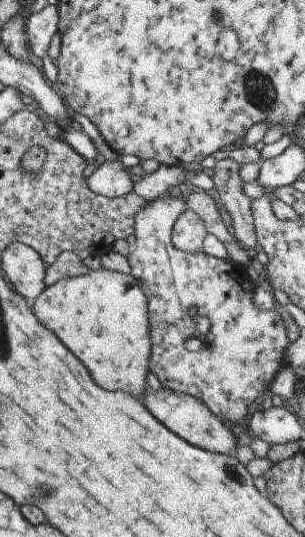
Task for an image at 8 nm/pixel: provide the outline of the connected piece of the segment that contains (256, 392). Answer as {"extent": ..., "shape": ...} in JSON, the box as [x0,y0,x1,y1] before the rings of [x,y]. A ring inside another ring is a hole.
{"extent":[127,192,288,428],"shape":[[[165,192],[160,194],[160,196],[153,201],[146,202],[144,208],[140,208],[134,215],[134,250],[128,253],[127,260],[130,266],[129,273],[135,278],[146,298],[147,314],[150,322],[150,344],[152,344],[150,347],[150,360],[148,360],[148,371],[152,372],[152,374],[158,378],[162,387],[170,391],[176,391],[188,394],[188,396],[196,397],[196,400],[200,400],[200,402],[202,402],[214,416],[219,417],[222,422],[233,428],[238,423],[245,423],[243,418],[248,417],[248,405],[252,404],[253,400],[256,400],[262,392],[269,388],[268,385],[275,374],[284,367],[282,362],[282,352],[284,352],[284,348],[288,346],[288,338],[286,337],[286,332],[284,331],[280,315],[275,308],[266,310],[266,312],[262,312],[260,308],[254,308],[251,299],[253,286],[251,285],[250,279],[247,277],[246,269],[242,265],[229,261],[228,259],[220,260],[202,252],[196,252],[196,254],[182,252],[181,250],[176,250],[176,248],[172,246],[170,229],[173,227],[173,221],[177,219],[186,208],[184,202]],[[197,316],[204,316],[204,318],[208,320],[208,324],[210,324],[208,330],[206,330],[204,334],[200,334],[194,327],[194,324],[196,324],[195,318]],[[186,338],[198,338],[201,342],[200,348],[198,348],[198,350],[192,350],[192,352],[186,350],[186,346],[184,346]]]}

